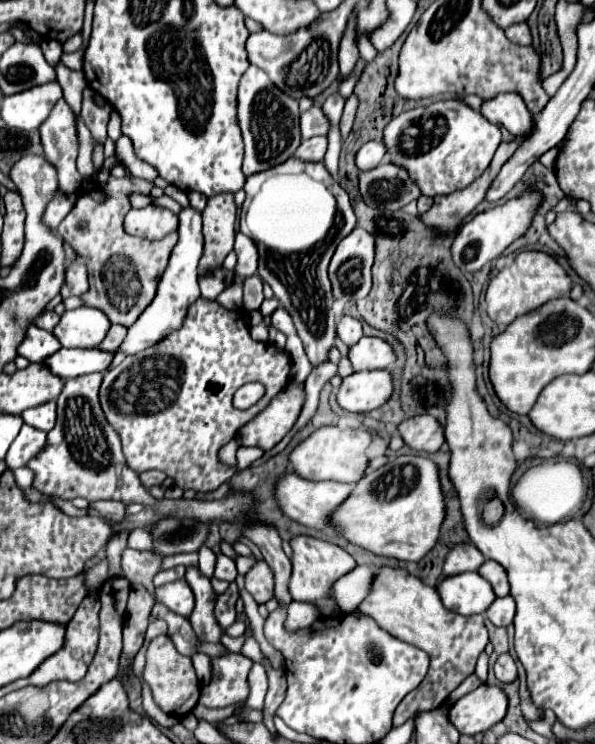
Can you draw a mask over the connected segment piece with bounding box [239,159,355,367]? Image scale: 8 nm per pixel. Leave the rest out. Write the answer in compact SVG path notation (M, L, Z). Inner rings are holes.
M285 161L268 170L248 176L244 185L245 201L241 206L239 230L256 242L259 249L257 275L269 283L275 299L293 317L297 335L303 341L305 353L313 367L329 361L329 351L335 343L335 319L333 319L333 293L327 277L329 259L333 257L339 241L353 231L355 213L349 203L349 195L329 175L323 162ZM293 171L293 173L287 173ZM335 197L335 215L331 215L331 227L327 235L319 229L321 219L317 211L323 211L327 199Z

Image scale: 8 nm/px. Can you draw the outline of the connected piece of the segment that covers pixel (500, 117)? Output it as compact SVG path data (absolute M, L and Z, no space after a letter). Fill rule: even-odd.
M503 93L495 99L483 103L481 113L495 125L503 125L513 137L525 139L527 133L533 131L535 121L527 111L523 99L517 93Z

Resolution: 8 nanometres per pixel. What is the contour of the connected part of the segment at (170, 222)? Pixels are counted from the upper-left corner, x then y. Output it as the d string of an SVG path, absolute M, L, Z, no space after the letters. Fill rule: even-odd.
M145 207L145 209L131 209L125 215L123 223L125 231L135 237L143 239L163 239L167 233L177 231L177 215L163 207Z

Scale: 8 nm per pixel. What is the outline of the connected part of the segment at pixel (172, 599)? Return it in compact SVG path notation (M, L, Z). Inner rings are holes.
M185 579L167 583L159 589L155 589L155 595L157 595L157 601L163 603L165 607L169 607L173 613L177 613L185 619L191 617L195 601L193 601L193 591Z

